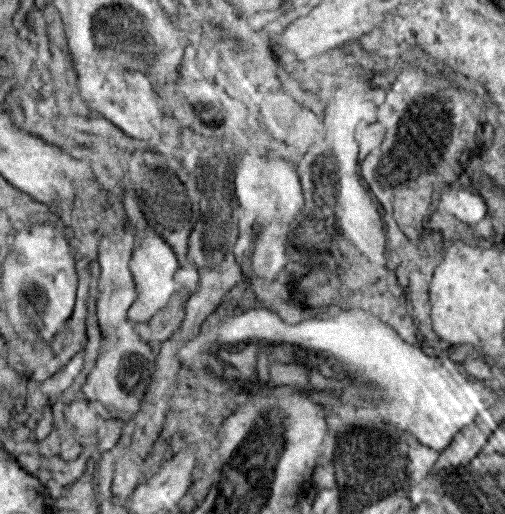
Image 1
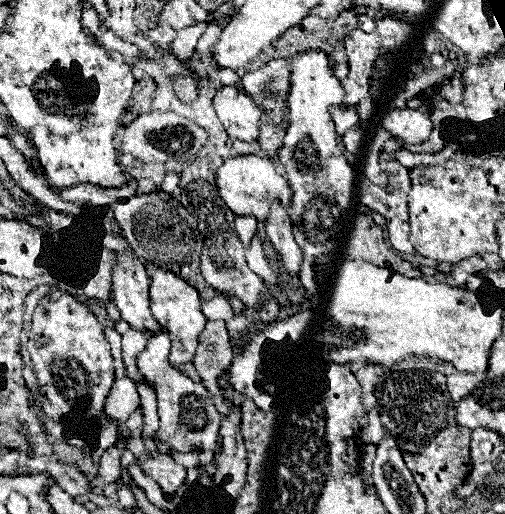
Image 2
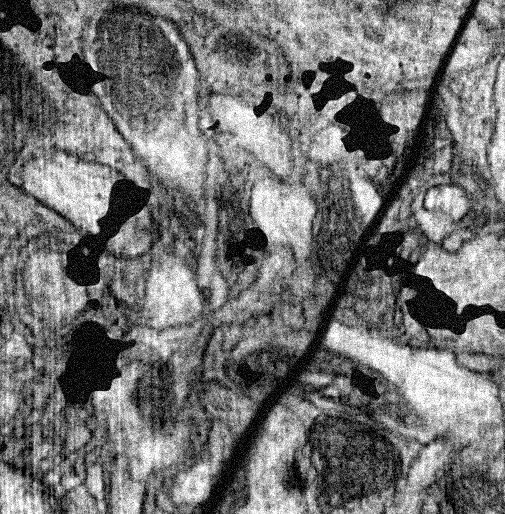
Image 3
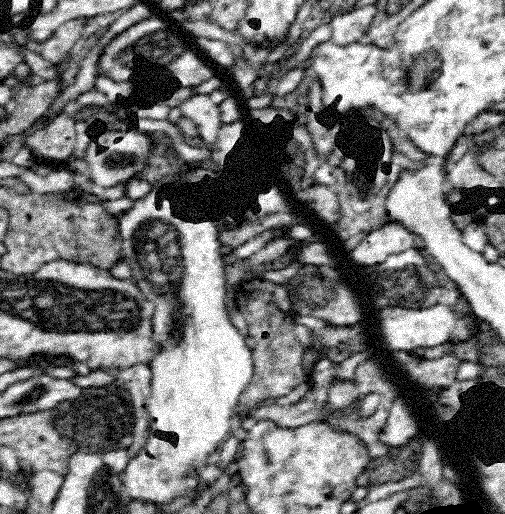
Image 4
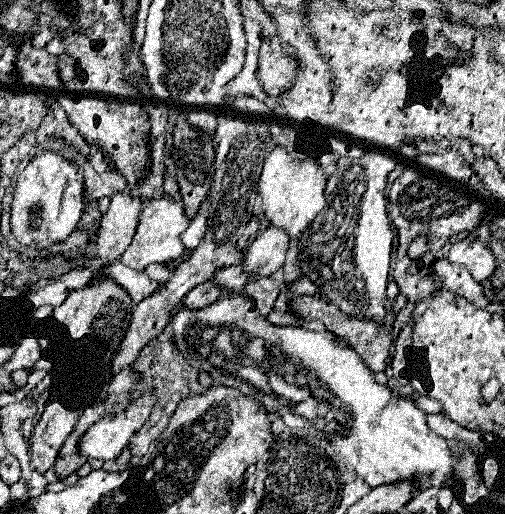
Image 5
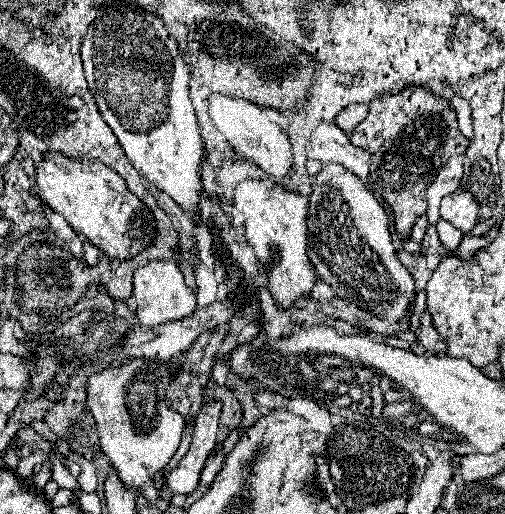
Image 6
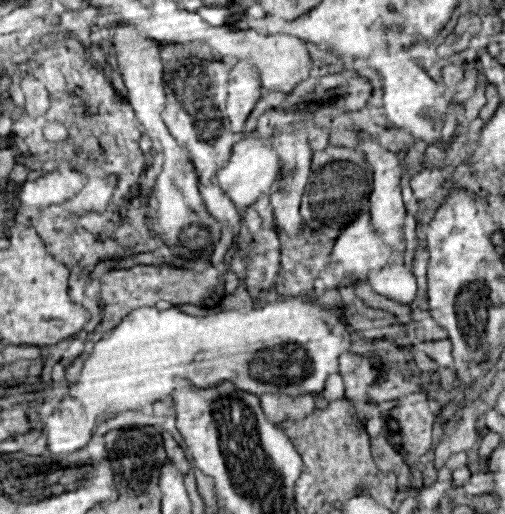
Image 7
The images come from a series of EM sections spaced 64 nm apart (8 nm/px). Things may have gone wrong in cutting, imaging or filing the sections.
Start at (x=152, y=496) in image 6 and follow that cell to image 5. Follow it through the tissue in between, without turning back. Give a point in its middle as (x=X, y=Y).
(x=93, y=324)

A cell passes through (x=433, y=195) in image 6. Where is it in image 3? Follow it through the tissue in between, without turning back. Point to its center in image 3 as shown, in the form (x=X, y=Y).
(x=442, y=164)

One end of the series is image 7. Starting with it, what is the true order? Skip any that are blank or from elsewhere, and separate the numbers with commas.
7, 4, 2, 1, 5, 3, 6

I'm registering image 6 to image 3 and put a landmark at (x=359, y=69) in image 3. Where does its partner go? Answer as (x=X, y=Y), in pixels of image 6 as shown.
(x=346, y=62)

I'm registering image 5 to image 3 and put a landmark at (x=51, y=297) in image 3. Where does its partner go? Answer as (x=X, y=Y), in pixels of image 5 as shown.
(x=44, y=209)

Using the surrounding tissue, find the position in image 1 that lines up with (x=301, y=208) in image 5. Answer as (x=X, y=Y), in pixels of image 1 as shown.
(x=284, y=212)

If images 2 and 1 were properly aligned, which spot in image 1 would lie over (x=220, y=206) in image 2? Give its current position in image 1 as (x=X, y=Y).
(x=229, y=190)

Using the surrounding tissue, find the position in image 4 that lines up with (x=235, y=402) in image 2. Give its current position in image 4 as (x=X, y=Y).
(x=130, y=201)

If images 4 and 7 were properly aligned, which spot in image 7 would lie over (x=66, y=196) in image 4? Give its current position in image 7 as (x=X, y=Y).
(x=360, y=427)

